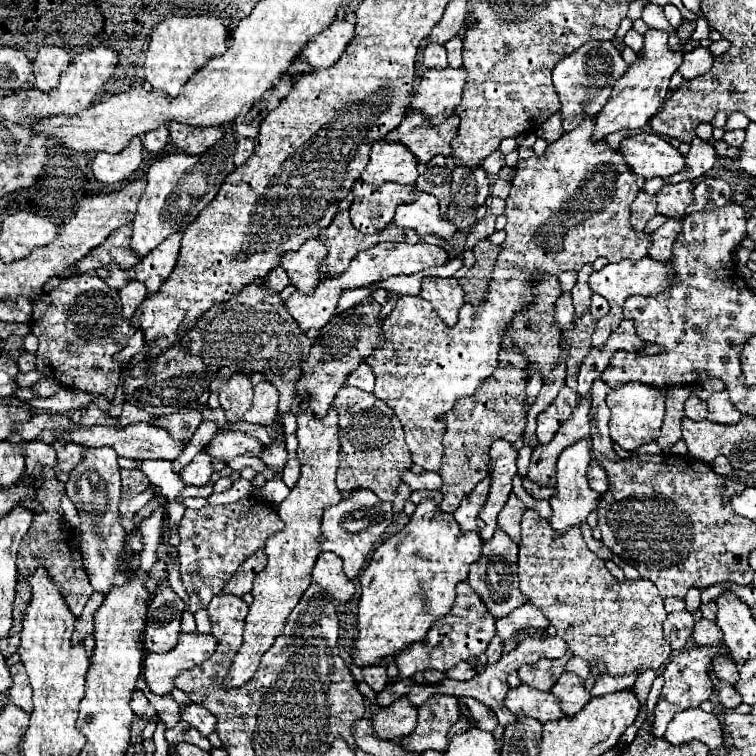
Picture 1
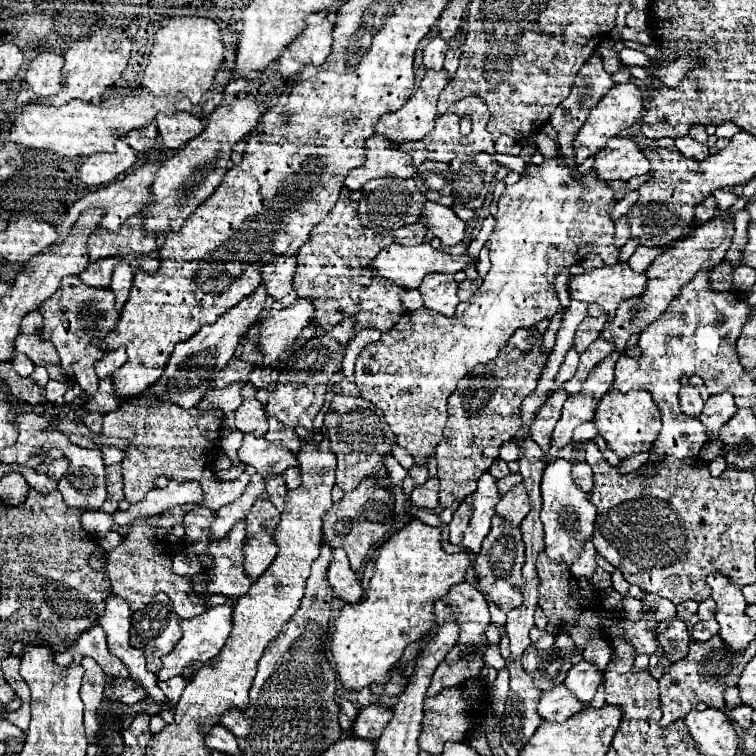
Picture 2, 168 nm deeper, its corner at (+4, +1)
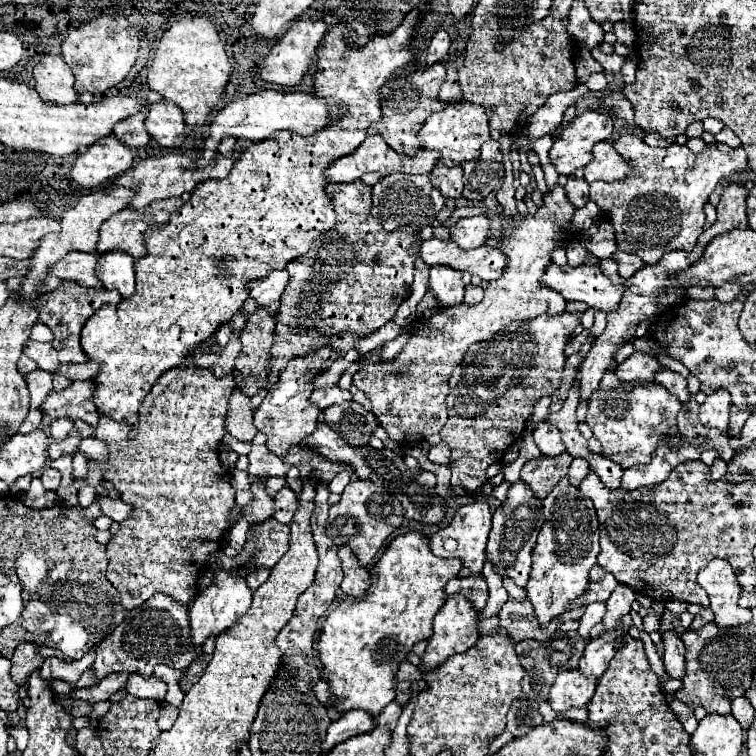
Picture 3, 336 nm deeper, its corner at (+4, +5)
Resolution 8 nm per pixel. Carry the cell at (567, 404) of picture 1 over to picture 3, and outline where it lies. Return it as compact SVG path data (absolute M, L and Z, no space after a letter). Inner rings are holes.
M543 420L537 424L537 428L533 430L533 438L535 444L539 446L539 450L545 456L559 456L565 452L565 444L561 440L561 432L557 426L553 426L551 422Z

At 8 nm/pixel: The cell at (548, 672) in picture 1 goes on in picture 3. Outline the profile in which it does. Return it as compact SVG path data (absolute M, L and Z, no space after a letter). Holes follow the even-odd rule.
M561 630L551 634L547 642L521 640L515 646L523 668L533 678L533 690L539 694L545 694L553 686L555 676L559 672L577 668L583 648L585 642L577 632L561 632Z

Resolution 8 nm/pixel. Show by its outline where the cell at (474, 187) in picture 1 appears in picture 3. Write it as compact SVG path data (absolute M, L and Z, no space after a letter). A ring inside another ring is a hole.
M489 140L483 144L481 156L461 164L463 168L463 198L467 202L481 202L493 190L499 188L503 180L503 162L499 154L499 144Z

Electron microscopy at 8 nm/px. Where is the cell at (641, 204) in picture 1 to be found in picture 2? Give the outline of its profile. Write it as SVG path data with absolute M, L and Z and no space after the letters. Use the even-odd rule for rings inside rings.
M625 216L615 222L615 238L613 240L615 240L615 246L619 246L619 248L629 240L629 230L627 230L627 218Z

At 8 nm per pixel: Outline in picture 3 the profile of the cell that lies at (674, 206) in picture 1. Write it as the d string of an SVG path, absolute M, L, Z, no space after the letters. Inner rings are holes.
M625 134L615 140L615 150L629 160L633 174L611 184L591 184L591 200L609 216L619 250L637 254L645 264L655 264L671 250L695 248L699 234L705 230L703 206L709 194L723 178L747 170L743 146L731 152L707 148L701 154L693 154L687 146L679 144L651 148L639 134Z

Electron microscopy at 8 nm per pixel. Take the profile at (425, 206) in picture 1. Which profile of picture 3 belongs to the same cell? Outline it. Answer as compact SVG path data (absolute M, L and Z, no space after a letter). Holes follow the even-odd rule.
M471 216L471 218L459 218L451 228L451 240L459 248L477 248L487 242L489 238L489 220L487 216Z

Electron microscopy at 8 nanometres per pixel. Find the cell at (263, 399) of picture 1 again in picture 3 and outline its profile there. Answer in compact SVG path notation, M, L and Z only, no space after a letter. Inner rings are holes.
M239 388L229 398L229 414L225 418L225 428L237 440L243 440L243 442L251 442L257 434L255 424L253 424L251 398L245 396Z

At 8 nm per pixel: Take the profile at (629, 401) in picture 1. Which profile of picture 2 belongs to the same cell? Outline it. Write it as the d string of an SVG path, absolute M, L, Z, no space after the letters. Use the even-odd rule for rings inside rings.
M611 388L595 408L595 426L599 434L605 438L607 446L619 456L629 458L639 452L649 452L651 442L657 438L661 430L661 410L653 402L651 394L647 390L629 390L627 394L621 394L619 390Z

